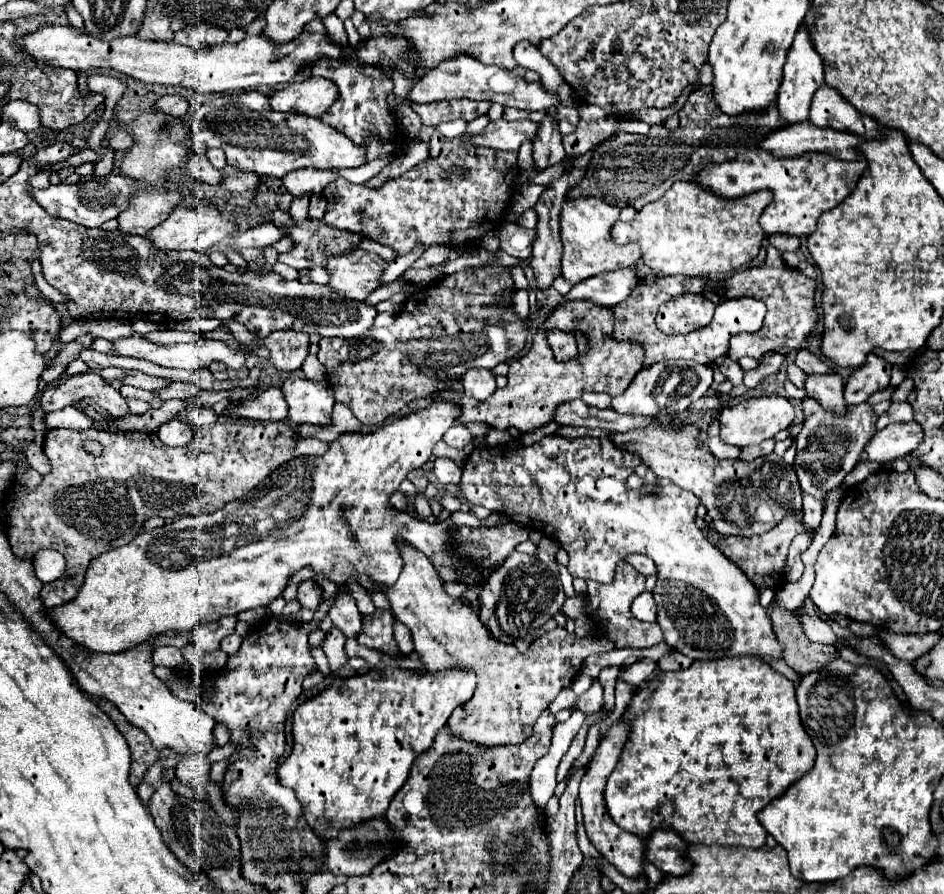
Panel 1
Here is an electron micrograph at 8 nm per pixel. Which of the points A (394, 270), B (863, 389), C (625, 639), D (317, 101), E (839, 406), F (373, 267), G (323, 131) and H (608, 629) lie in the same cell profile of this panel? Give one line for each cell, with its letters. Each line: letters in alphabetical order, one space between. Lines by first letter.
A
B
C H
D
E
F
G

